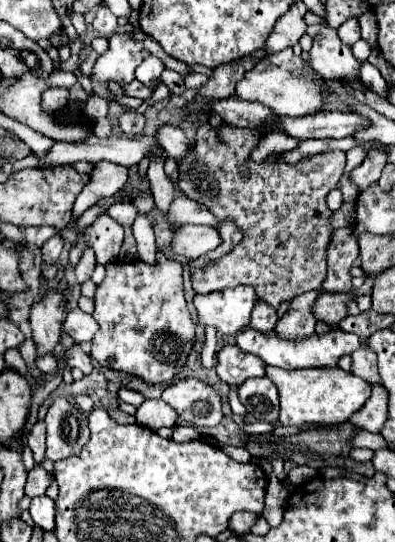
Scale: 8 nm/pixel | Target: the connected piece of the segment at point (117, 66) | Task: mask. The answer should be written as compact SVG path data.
M132 32L117 33L109 37L109 49L107 53L103 53L95 67L93 67L93 73L91 73L91 79L95 81L103 81L107 83L109 79L117 79L119 85L125 85L125 83L131 83L135 79L135 69L141 65L143 57L141 57L141 51L143 51L143 43L141 41L135 41L132 37Z

